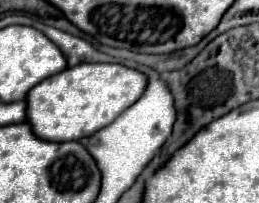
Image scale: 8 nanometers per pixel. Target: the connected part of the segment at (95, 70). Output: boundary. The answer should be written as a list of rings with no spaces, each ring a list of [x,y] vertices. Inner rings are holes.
[[[79,64],[45,78],[27,94],[27,122],[41,140],[69,142],[109,126],[145,90],[145,74],[121,64]]]

